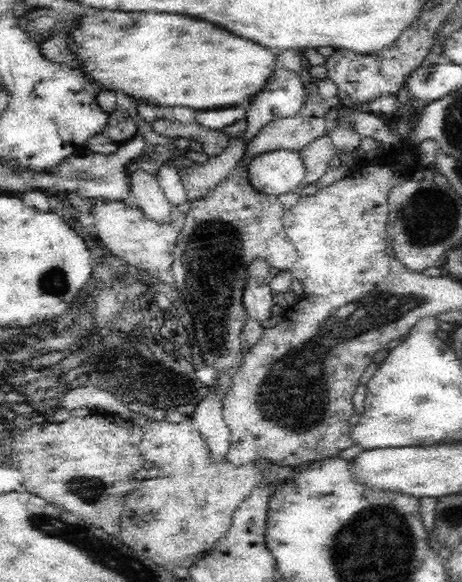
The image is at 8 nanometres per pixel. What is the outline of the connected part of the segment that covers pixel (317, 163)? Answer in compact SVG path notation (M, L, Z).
M329 132L315 138L300 152L305 168L305 184L315 183L328 168L328 161L334 156L334 147Z

